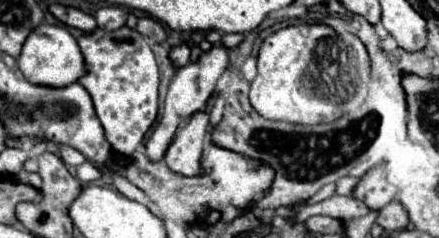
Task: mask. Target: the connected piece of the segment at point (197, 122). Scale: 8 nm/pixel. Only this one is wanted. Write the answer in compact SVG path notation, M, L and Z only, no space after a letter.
M194 114L182 128L178 128L174 142L170 144L164 162L166 166L182 176L200 174L200 158L204 152L204 136L208 132L208 114Z

